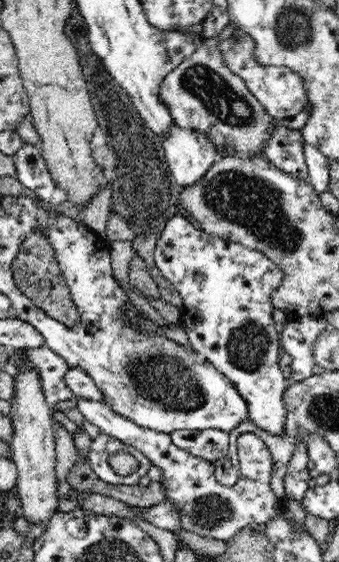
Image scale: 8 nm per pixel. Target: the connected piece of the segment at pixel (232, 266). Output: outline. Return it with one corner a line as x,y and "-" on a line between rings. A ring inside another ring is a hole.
179,214
170,218
159,236
153,259
161,274
175,286
183,298
179,323
190,339
190,346
203,354
238,387
248,403
251,422
272,437
283,437
286,434
287,414
283,395
288,382
283,377
279,363
280,327
273,321
271,313
274,309
271,292
279,286
282,277
279,268
263,253
209,236
186,215

